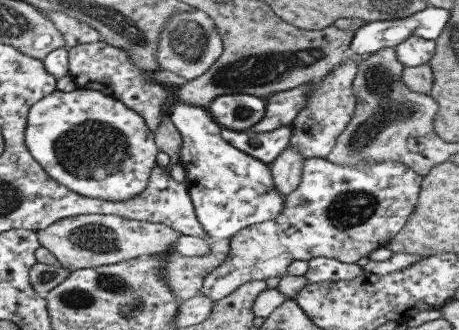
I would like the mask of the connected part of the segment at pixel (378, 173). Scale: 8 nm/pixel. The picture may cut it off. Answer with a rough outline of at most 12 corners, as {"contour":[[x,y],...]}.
{"contour":[[303,160],[284,212],[230,238],[201,292],[356,263],[414,214],[402,162]]}

